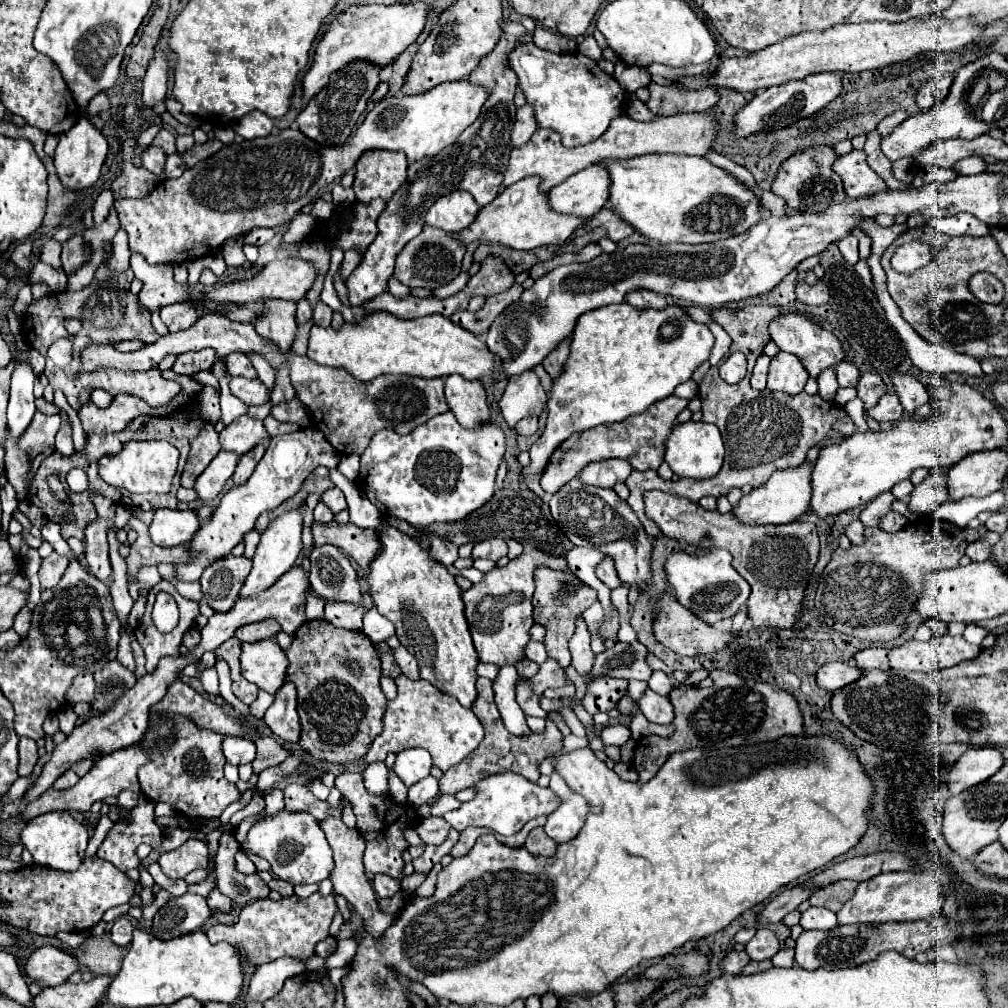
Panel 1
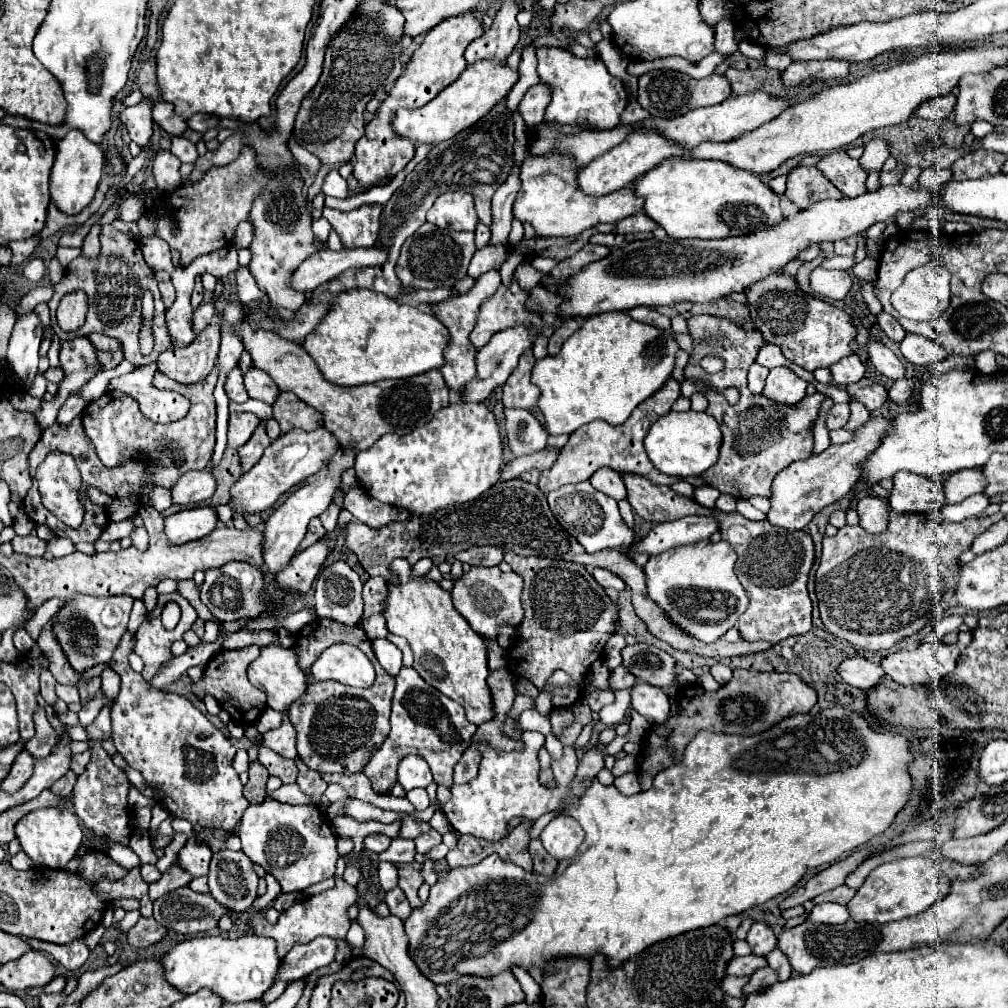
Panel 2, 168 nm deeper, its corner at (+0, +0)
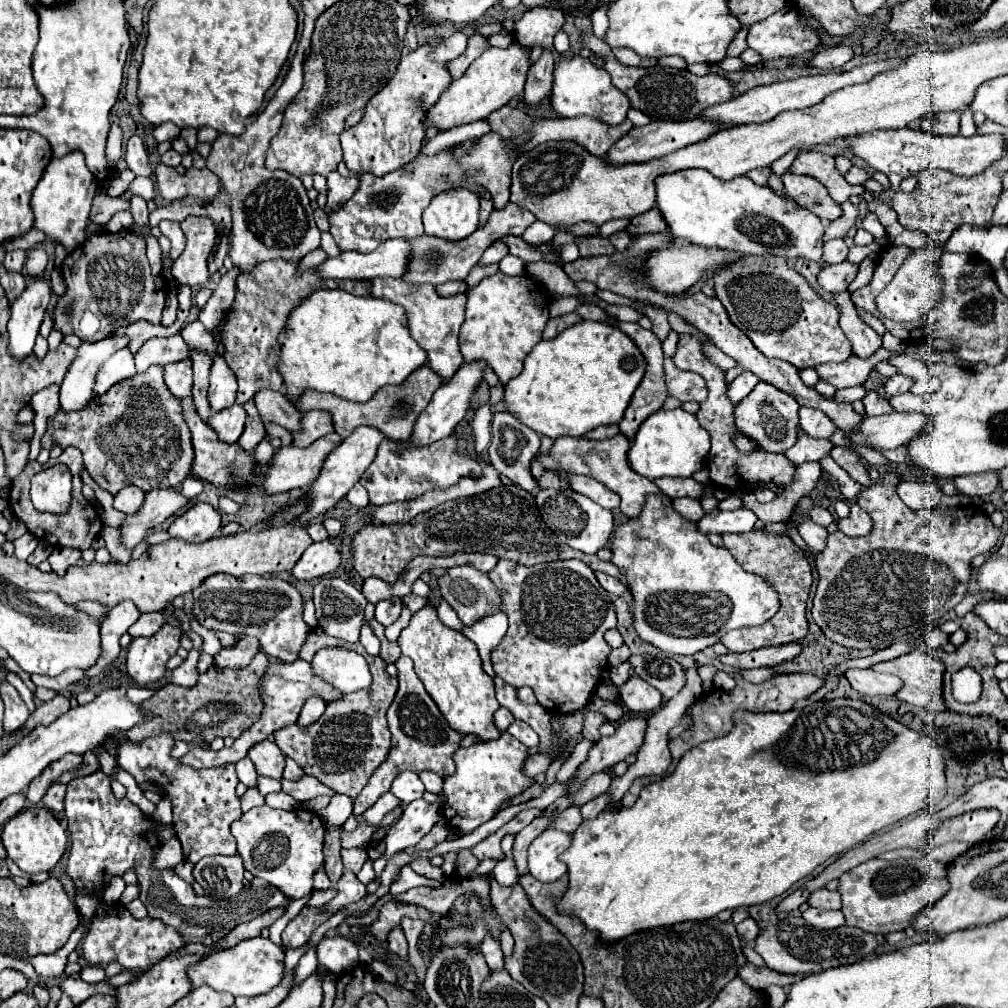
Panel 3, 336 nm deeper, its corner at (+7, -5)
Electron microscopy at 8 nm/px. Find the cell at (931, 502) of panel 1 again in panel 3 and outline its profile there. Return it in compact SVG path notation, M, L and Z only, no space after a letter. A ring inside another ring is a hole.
M984 472L984 474L968 474L958 476L956 486L966 496L988 496L1000 486L1000 474L998 472Z

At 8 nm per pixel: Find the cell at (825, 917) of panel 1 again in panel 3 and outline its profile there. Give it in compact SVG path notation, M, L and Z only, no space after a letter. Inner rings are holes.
M808 908L806 912L802 912L802 918L820 928L820 930L830 930L830 928L838 928L842 926L846 920L844 920L844 914L840 910L816 910L816 908Z

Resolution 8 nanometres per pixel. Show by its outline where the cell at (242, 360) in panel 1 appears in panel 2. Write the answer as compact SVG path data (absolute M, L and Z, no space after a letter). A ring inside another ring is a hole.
M249 367L245 373L245 387L251 399L261 399L265 403L273 403L275 397L279 395L279 387L275 387L275 381L261 369L257 367Z

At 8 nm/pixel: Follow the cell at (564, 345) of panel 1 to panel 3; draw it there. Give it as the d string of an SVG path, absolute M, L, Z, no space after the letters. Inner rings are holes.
M570 312L570 314L564 314L564 316L558 316L558 318L550 318L548 324L546 324L546 330L544 330L544 340L550 340L550 338L556 338L562 330L574 326L582 322L582 318L576 314L576 312Z

